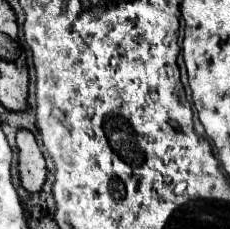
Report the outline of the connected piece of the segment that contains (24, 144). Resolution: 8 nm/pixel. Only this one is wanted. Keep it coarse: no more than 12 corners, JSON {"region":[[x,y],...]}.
{"region":[[21,129],[19,173],[29,193],[41,191],[47,169],[33,133]]}

